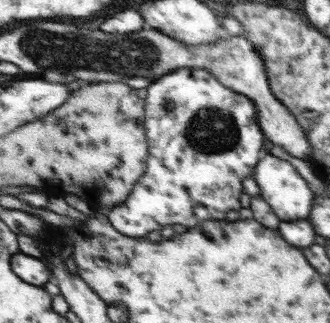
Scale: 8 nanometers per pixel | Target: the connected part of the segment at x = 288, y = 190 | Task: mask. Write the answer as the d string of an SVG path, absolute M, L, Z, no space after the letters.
M265 155L261 159L261 165L257 165L257 173L252 177L257 181L261 189L261 197L271 205L271 209L277 213L281 221L295 221L295 219L305 219L311 213L313 207L313 191L309 189L307 181L297 173L297 169L289 163L288 159L277 159L273 155Z

